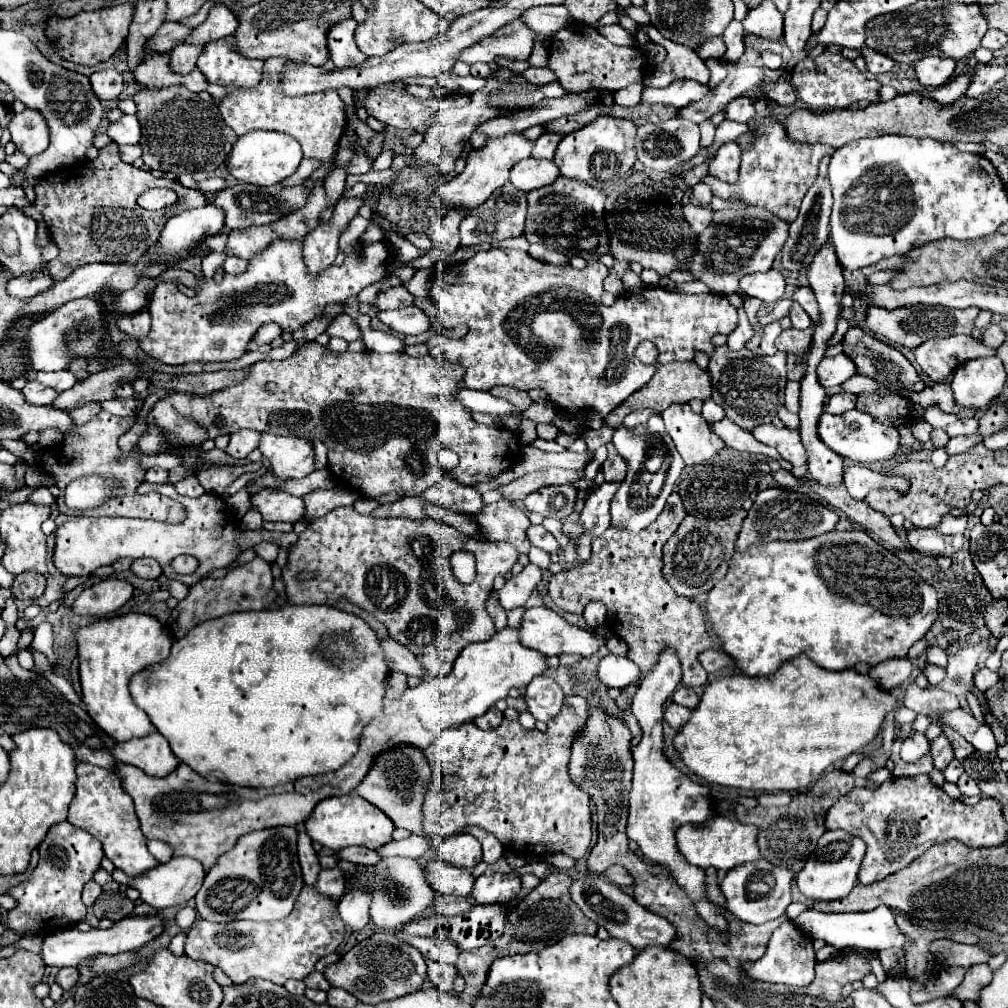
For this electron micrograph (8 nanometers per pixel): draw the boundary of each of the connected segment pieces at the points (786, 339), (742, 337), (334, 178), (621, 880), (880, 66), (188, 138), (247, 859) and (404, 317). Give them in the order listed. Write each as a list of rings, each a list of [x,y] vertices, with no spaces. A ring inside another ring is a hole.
[[[813,325],[809,329],[799,329],[799,331],[791,327],[775,339],[775,347],[779,351],[789,351],[789,353],[803,357],[807,347],[811,345],[811,341],[813,341]]]
[[[739,307],[739,325],[737,329],[729,335],[729,341],[727,341],[727,347],[729,349],[743,349],[745,343],[751,339],[751,323],[743,311],[743,307]]]
[[[337,167],[331,177],[325,181],[325,193],[329,193],[329,197],[333,197],[333,205],[337,205],[337,201],[341,199],[343,191],[345,191],[345,177],[347,173],[343,171],[345,167]]]
[[[609,867],[609,869],[605,871],[605,877],[607,877],[609,881],[621,885],[621,887],[629,887],[629,885],[635,883],[633,877],[629,877],[629,871],[627,871],[625,867]]]
[[[863,47],[861,53],[863,53],[863,59],[867,61],[867,69],[869,69],[871,73],[887,73],[887,71],[891,71],[891,67],[895,65],[893,59],[885,57],[883,53],[877,53],[877,51],[869,49],[869,47]]]
[[[185,87],[141,89],[133,95],[133,101],[137,105],[137,119],[143,135],[139,141],[143,147],[143,161],[151,169],[195,173],[215,171],[227,163],[233,149],[231,129],[223,125],[215,109],[215,99],[207,91],[191,93]]]
[[[273,827],[243,835],[235,849],[223,853],[217,865],[205,875],[195,901],[199,915],[207,921],[273,921],[291,913],[301,887],[303,877],[297,859],[297,829]]]
[[[415,305],[395,309],[395,311],[379,311],[377,319],[383,325],[387,325],[389,329],[393,329],[397,333],[403,333],[403,335],[421,335],[429,327],[429,321],[427,321],[425,313]]]

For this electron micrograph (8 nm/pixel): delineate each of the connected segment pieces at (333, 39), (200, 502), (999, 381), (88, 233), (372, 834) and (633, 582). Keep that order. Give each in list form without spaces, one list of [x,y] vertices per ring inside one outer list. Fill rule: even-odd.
[[[347,19],[347,21],[331,27],[331,31],[329,31],[329,53],[331,53],[331,61],[335,63],[335,67],[361,65],[361,61],[367,59],[365,53],[361,53],[361,49],[357,49],[357,45],[353,41],[355,29],[357,29],[355,19]]]
[[[143,482],[137,487],[139,494],[151,491],[163,493],[183,503],[187,509],[187,519],[181,525],[169,525],[169,523],[157,523],[157,521],[145,521],[145,519],[121,519],[121,517],[71,517],[55,531],[53,563],[57,571],[63,573],[65,577],[83,577],[83,575],[91,575],[95,569],[103,565],[113,565],[117,559],[123,559],[123,557],[133,557],[133,559],[153,557],[161,563],[163,573],[169,579],[177,579],[185,585],[195,585],[201,579],[205,579],[209,571],[229,565],[239,555],[239,551],[235,551],[235,541],[239,537],[237,525],[233,523],[235,517],[231,515],[229,507],[221,501],[219,495],[205,493],[197,499],[189,499],[189,497],[181,497],[169,483]],[[177,555],[193,555],[199,561],[197,571],[193,575],[175,573],[171,567],[171,561]]]
[[[981,357],[961,363],[951,379],[955,405],[971,411],[985,411],[1005,387],[1005,369],[999,357]]]
[[[109,143],[107,147],[99,149],[99,157],[91,159],[91,161],[77,161],[77,165],[67,165],[65,169],[57,169],[57,173],[49,173],[45,177],[39,179],[39,183],[35,185],[35,207],[43,213],[45,217],[45,225],[49,229],[51,241],[57,243],[59,247],[59,255],[57,259],[53,259],[47,267],[47,271],[53,275],[55,281],[61,281],[65,277],[69,277],[77,267],[87,265],[87,263],[123,263],[123,261],[137,261],[153,243],[159,241],[161,235],[161,227],[165,227],[165,223],[175,217],[177,213],[185,211],[185,209],[195,209],[207,203],[205,195],[199,193],[197,189],[187,189],[183,187],[179,181],[169,181],[169,179],[157,179],[153,177],[153,173],[147,173],[143,169],[137,169],[125,161],[121,161],[119,157],[119,147],[117,143]],[[149,187],[169,187],[175,189],[177,193],[177,201],[173,207],[161,209],[161,211],[145,211],[137,205],[137,197],[147,191]]]
[[[355,793],[323,799],[315,807],[315,811],[311,813],[305,825],[307,825],[309,837],[331,851],[341,851],[351,845],[365,845],[369,849],[377,849],[393,839],[391,833],[395,829],[393,821],[383,811],[379,811],[375,805],[371,805],[369,801],[365,801],[363,797]]]
[[[672,493],[665,509],[659,513],[657,521],[649,525],[649,529],[641,529],[641,533],[629,533],[627,529],[609,527],[593,541],[593,553],[585,565],[569,573],[553,575],[547,585],[555,605],[569,613],[583,613],[589,601],[605,603],[609,629],[629,645],[627,657],[635,661],[641,671],[637,683],[623,687],[621,695],[615,699],[619,709],[631,707],[633,693],[637,691],[641,679],[655,669],[659,651],[665,647],[677,651],[677,657],[681,659],[681,683],[687,687],[699,687],[707,683],[707,673],[697,661],[697,653],[705,649],[721,649],[721,639],[707,631],[707,619],[701,607],[687,597],[679,597],[661,575],[661,547],[677,531],[685,515],[687,513],[679,493]]]

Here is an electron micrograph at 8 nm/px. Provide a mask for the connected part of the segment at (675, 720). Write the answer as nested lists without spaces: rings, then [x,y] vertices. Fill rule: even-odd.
[[[671,703],[665,711],[665,721],[673,727],[673,729],[679,729],[679,725],[685,725],[685,721],[691,717],[691,709],[687,707],[681,707],[677,703]]]

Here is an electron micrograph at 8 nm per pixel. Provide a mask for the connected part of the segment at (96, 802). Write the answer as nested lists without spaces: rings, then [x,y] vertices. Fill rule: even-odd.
[[[79,763],[75,773],[77,773],[77,793],[69,805],[67,819],[75,827],[81,827],[89,831],[93,837],[97,837],[103,845],[105,857],[111,859],[117,869],[129,875],[139,875],[159,865],[157,859],[147,851],[147,839],[139,829],[139,819],[135,815],[133,801],[121,789],[117,775],[109,769],[101,769],[89,763]]]

